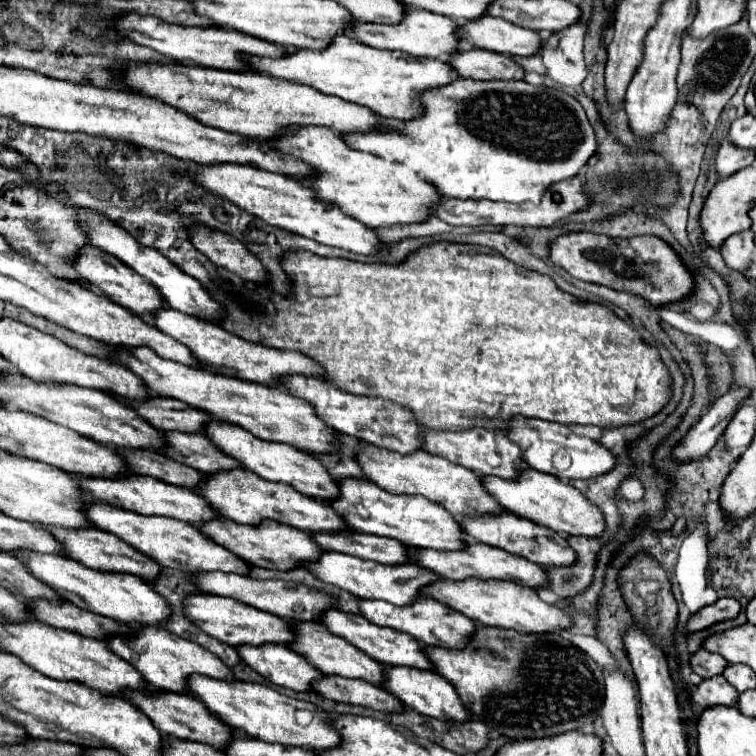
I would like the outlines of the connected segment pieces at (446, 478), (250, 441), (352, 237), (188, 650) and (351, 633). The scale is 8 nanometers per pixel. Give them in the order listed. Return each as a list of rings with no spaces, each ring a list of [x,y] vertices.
[[[362,442],[362,450],[358,456],[358,462],[364,470],[364,474],[378,484],[380,488],[392,492],[392,494],[408,494],[408,496],[424,496],[440,506],[444,506],[450,514],[456,518],[464,516],[492,516],[504,512],[504,508],[484,490],[482,476],[476,476],[472,470],[458,466],[454,462],[448,462],[442,456],[434,456],[428,452],[416,452],[416,454],[398,454],[392,450],[376,448],[366,442]]]
[[[210,422],[206,426],[206,436],[216,442],[216,446],[220,446],[220,450],[224,454],[234,456],[246,470],[258,474],[264,480],[272,480],[272,482],[282,482],[282,484],[290,484],[294,486],[300,494],[310,496],[310,498],[320,498],[324,502],[332,502],[338,498],[340,488],[336,478],[322,466],[322,462],[312,456],[312,454],[304,454],[298,448],[292,448],[288,444],[276,444],[276,442],[266,442],[260,440],[252,434],[248,434],[248,430],[240,428],[240,426],[232,426],[232,424],[224,424],[224,422]]]
[[[216,164],[216,166],[198,166],[196,170],[196,182],[204,186],[206,190],[234,202],[242,210],[262,218],[270,226],[284,228],[288,232],[312,238],[326,246],[338,246],[356,254],[374,256],[382,248],[382,240],[378,238],[378,232],[370,226],[364,226],[356,218],[344,214],[338,206],[324,204],[316,198],[314,190],[300,184],[294,178],[288,178],[284,174],[274,174],[266,170],[258,170],[252,166],[236,166],[236,164]]]
[[[144,628],[142,632],[138,632],[132,638],[130,636],[112,636],[106,640],[106,644],[116,654],[120,654],[120,658],[124,658],[132,666],[136,666],[136,670],[140,670],[140,674],[144,676],[144,680],[148,680],[148,684],[152,684],[154,688],[164,690],[164,692],[190,694],[188,678],[192,674],[204,674],[204,676],[218,678],[218,680],[234,680],[232,670],[216,654],[212,654],[206,648],[198,646],[196,642],[184,640],[164,628]]]
[[[328,610],[322,618],[322,624],[326,624],[328,630],[332,630],[332,634],[352,642],[356,648],[364,650],[368,656],[376,658],[384,666],[408,666],[408,668],[432,670],[432,666],[428,662],[428,656],[424,654],[424,646],[420,642],[416,642],[416,638],[412,638],[404,632],[390,630],[390,628],[384,628],[384,626],[376,626],[376,624],[368,622],[364,616],[346,614],[342,610]]]

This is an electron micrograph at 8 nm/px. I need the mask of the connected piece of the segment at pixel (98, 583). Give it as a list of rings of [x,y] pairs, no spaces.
[[[18,552],[14,554],[18,560],[22,560],[36,578],[52,586],[64,600],[80,606],[82,610],[108,616],[112,620],[130,624],[130,626],[158,626],[160,622],[168,620],[172,616],[170,604],[154,592],[150,584],[144,580],[132,576],[132,574],[104,574],[96,572],[92,568],[86,568],[84,564],[56,554],[30,554],[30,552]]]

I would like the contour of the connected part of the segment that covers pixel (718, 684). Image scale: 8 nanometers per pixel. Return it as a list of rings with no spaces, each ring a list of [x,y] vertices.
[[[724,676],[706,678],[692,692],[692,702],[702,710],[714,706],[736,706],[736,698],[738,698],[736,688]]]

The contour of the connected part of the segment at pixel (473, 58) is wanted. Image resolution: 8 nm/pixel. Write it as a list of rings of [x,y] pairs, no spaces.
[[[462,50],[450,58],[458,76],[472,80],[524,80],[526,72],[510,56],[490,50]]]

